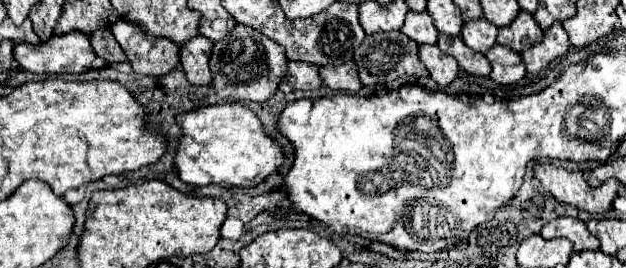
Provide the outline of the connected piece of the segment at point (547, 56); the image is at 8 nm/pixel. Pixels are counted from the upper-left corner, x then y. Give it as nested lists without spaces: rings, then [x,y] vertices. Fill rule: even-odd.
[[[555,21],[555,25],[551,25],[551,29],[545,31],[543,41],[539,45],[523,51],[521,57],[523,57],[523,63],[525,63],[527,71],[537,75],[545,67],[549,67],[551,61],[561,57],[567,49],[569,49],[569,37],[567,37],[565,29],[561,27],[561,23]]]

